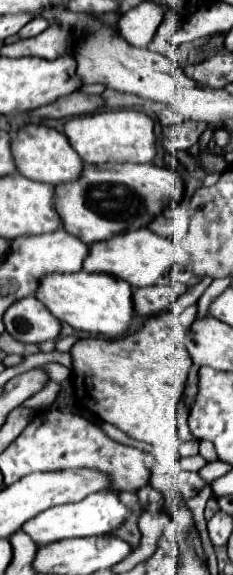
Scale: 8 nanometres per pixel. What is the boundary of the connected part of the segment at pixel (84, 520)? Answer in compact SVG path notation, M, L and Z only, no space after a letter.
M96 492L86 496L80 502L70 502L70 504L60 504L54 508L48 508L44 512L40 512L38 516L32 518L32 522L26 522L22 526L22 530L38 544L52 544L58 540L66 540L66 538L86 538L86 536L100 536L100 534L108 534L112 530L116 530L126 518L130 516L130 510L116 498L116 492Z

